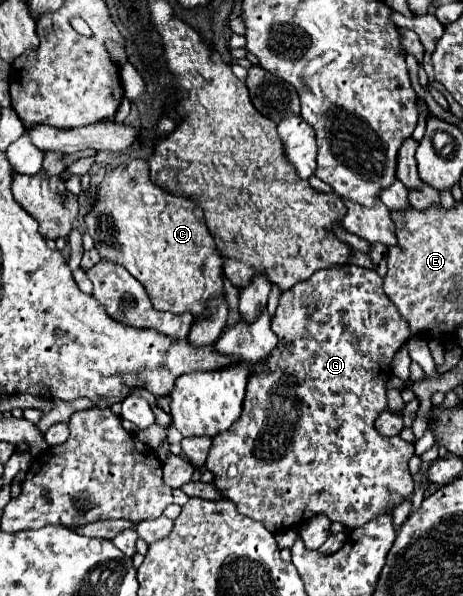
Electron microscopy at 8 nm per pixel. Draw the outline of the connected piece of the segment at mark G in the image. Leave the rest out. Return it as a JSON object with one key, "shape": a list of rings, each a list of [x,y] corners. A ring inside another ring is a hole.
{"shape":[[[336,265],[334,269],[320,269],[310,279],[296,283],[292,289],[288,289],[280,295],[278,309],[272,317],[272,331],[278,335],[280,343],[274,349],[274,353],[270,353],[264,359],[264,363],[262,363],[264,369],[250,375],[248,387],[246,387],[246,397],[244,397],[242,417],[238,421],[234,421],[234,425],[230,429],[226,429],[226,433],[218,433],[218,437],[214,437],[214,441],[212,441],[212,447],[210,447],[210,453],[206,459],[206,469],[216,475],[214,485],[224,493],[226,499],[236,503],[236,507],[242,515],[250,517],[254,521],[260,521],[272,533],[300,525],[302,519],[310,519],[320,513],[328,515],[332,521],[340,521],[348,529],[356,529],[356,527],[362,527],[364,523],[368,523],[370,519],[380,517],[382,513],[394,511],[414,491],[414,481],[412,481],[412,475],[408,469],[408,461],[414,455],[414,445],[406,443],[400,437],[378,435],[378,431],[374,429],[374,419],[378,417],[378,413],[388,409],[386,407],[386,381],[392,377],[392,357],[400,349],[400,345],[406,341],[410,331],[408,331],[406,321],[400,317],[396,305],[386,297],[384,289],[382,289],[382,277],[374,269],[364,269],[364,267],[356,267],[356,265]],[[230,465],[236,467],[236,473],[228,473]]]}

